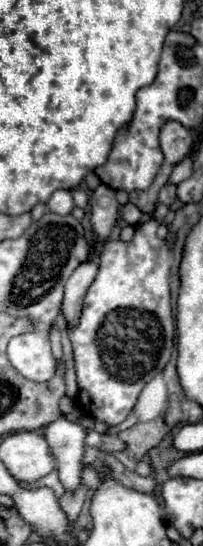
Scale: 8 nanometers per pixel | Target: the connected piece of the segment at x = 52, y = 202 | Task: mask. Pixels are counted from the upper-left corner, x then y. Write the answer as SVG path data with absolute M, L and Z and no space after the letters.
M56 191L52 193L52 197L48 199L48 211L50 213L58 213L58 215L68 215L74 209L74 201L72 201L72 191Z

